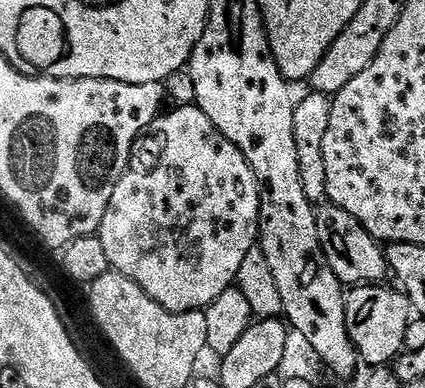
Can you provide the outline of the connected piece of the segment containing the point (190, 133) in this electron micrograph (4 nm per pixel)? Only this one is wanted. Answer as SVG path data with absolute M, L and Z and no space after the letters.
M175 106L172 109L172 112L168 116L166 113L161 120L163 140L166 143L161 164L151 172L129 170L123 175L121 182L117 182L117 190L113 190L113 198L105 210L105 218L101 222L97 235L101 246L105 246L105 258L109 258L111 268L116 272L125 274L125 278L137 282L137 286L141 286L141 290L145 290L145 294L149 294L149 298L153 298L170 312L198 312L206 310L215 299L233 287L238 278L241 262L245 262L246 254L257 245L260 183L254 170L249 166L249 162L244 158L241 149L233 142L229 142L229 138L225 138L225 134L221 134L221 130L217 130L217 126L213 126L213 122L209 122L209 118L199 107Z

